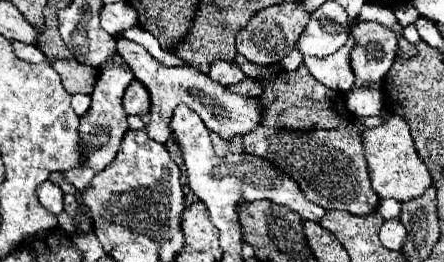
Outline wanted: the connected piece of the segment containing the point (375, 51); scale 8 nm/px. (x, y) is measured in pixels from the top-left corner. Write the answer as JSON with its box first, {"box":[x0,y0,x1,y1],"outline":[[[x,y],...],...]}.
{"box":[351,22,399,86],"outline":[[[361,22],[351,32],[355,36],[355,50],[351,54],[355,86],[371,80],[381,82],[399,56],[397,34],[379,22]]]}

